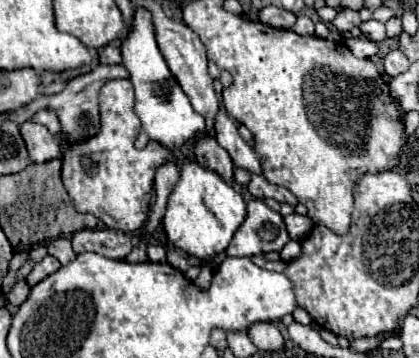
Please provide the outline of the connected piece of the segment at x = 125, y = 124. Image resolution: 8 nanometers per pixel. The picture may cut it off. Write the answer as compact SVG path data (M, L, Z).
M115 78L103 84L99 92L99 106L101 106L101 132L93 138L89 138L83 144L73 144L69 148L61 148L63 152L63 184L67 194L71 196L77 212L89 212L97 216L101 222L105 222L107 228L121 230L121 232L133 232L143 226L149 214L149 202L151 202L151 190L153 190L153 178L161 164L175 162L175 154L167 150L165 146L151 142L147 148L137 150L135 138L139 134L139 116L135 114L135 96L133 86L127 78Z

